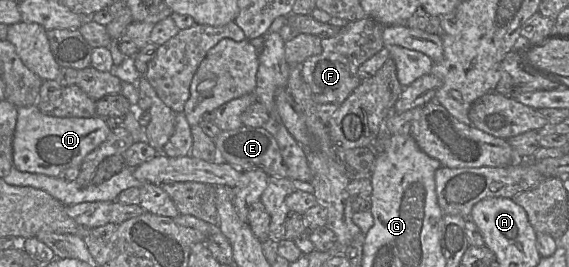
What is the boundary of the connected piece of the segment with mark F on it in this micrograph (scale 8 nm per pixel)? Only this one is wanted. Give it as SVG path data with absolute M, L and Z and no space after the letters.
M372 18L349 22L341 31L321 40L322 52L307 58L301 66L301 76L311 91L313 101L320 105L340 105L358 87L361 79L358 68L385 47L382 39L384 26Z

